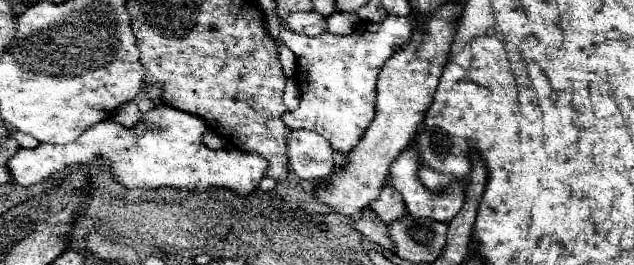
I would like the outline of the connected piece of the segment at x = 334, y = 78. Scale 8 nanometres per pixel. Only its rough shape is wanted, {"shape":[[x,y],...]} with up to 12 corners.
{"shape":[[412,20],[304,38],[288,128],[322,134],[336,166],[376,112],[380,68]]}

